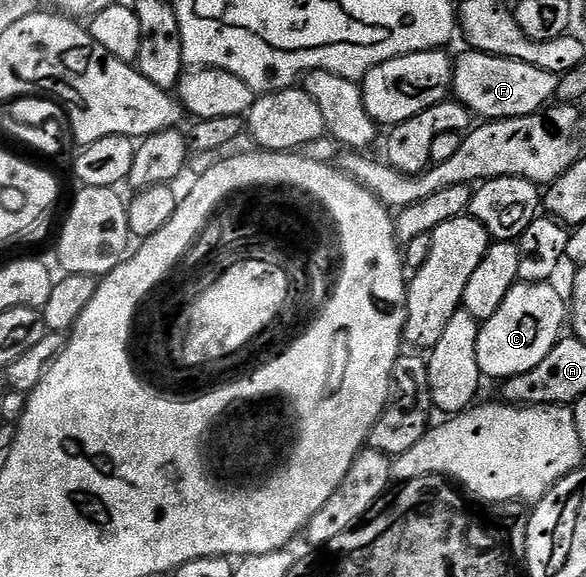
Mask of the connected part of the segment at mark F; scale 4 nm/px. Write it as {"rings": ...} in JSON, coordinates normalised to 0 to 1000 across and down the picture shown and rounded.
{"rings":[[[795,87],[788,99],[775,104],[773,172],[780,173],[811,203],[824,210],[872,208],[882,201],[906,201],[910,194],[923,194],[933,185],[952,159],[954,130],[935,121],[922,121],[915,114],[901,114],[901,107],[887,107],[858,97],[841,97],[831,90]]]}

